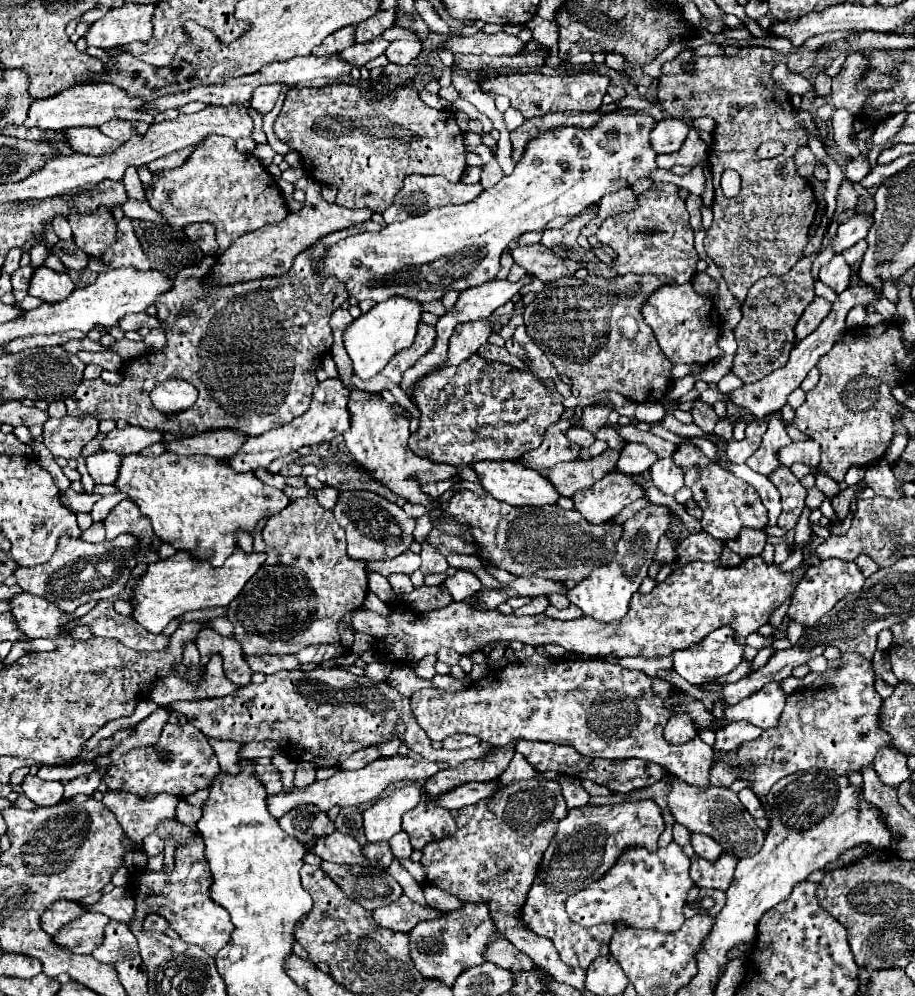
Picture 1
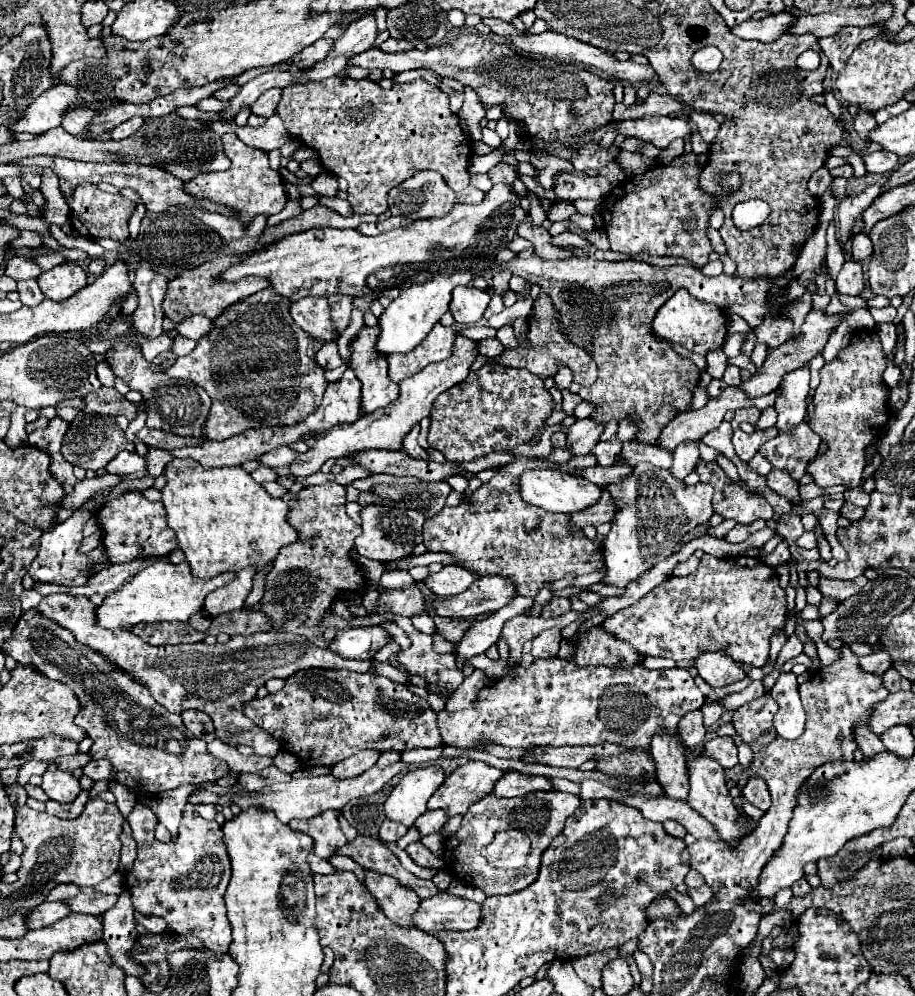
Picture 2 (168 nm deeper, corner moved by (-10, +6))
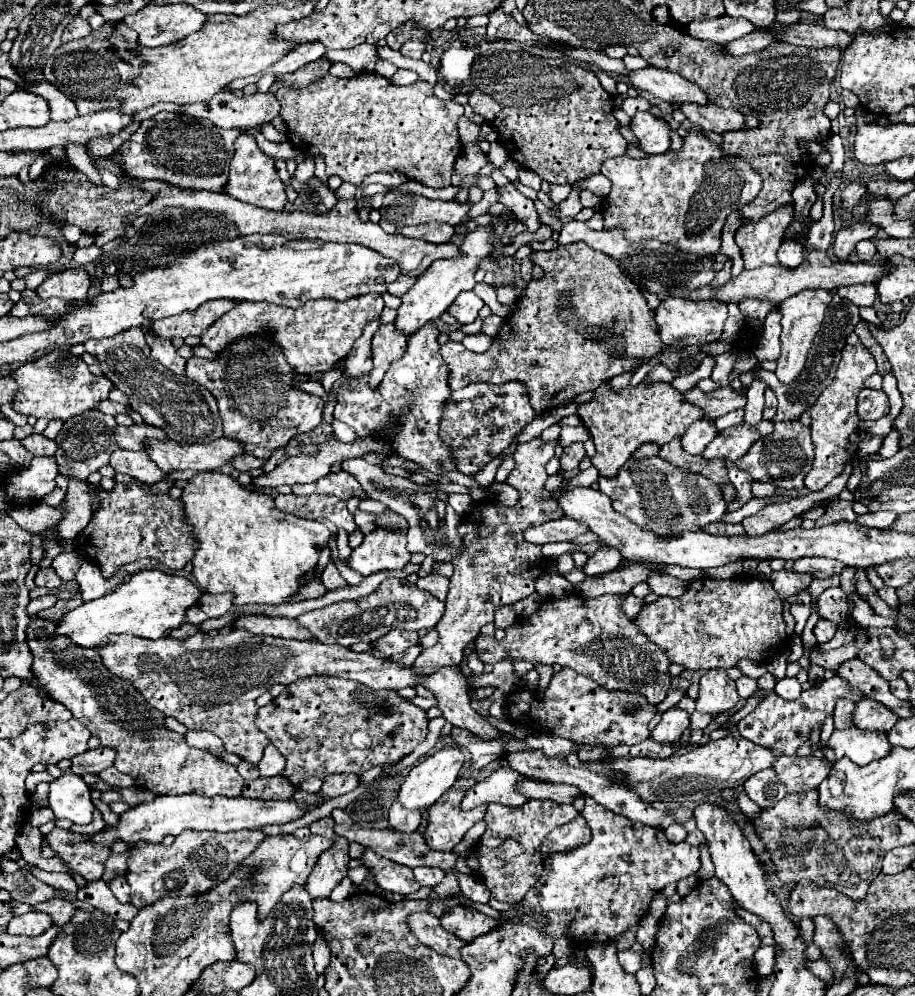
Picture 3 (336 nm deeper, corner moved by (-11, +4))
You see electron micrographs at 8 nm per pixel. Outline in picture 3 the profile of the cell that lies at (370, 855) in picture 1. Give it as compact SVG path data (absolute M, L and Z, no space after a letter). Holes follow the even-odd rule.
M394 803L388 811L388 827L398 833L414 833L420 825L420 813L404 809L400 803Z

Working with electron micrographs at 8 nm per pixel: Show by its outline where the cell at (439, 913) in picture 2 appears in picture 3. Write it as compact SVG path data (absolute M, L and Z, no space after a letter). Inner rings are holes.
M456 905L454 909L442 913L440 921L448 933L462 937L462 941L470 941L478 935L484 935L498 925L498 921L494 917L482 915L476 909L466 907L466 905Z

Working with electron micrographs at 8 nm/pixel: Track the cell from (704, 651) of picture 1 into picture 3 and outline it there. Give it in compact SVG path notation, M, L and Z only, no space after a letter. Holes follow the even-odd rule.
M724 669L704 671L700 677L700 697L696 701L696 711L700 713L726 713L738 703L736 683L728 677Z

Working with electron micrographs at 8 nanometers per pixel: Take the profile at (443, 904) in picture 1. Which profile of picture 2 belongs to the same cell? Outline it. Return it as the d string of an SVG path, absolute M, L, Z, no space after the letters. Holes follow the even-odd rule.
M357 837L355 841L341 847L341 851L337 851L337 853L351 857L363 869L397 879L403 887L409 887L411 891L415 891L419 895L419 899L429 899L439 893L439 889L433 885L433 881L425 881L425 879L419 879L413 873L409 873L399 863L399 859L383 843L379 843L375 839Z

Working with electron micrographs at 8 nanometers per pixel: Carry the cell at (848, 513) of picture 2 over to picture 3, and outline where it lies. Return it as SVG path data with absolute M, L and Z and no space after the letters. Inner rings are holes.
M878 511L875 513L868 513L858 515L857 523L872 527L872 528L888 528L897 519L898 515L893 511Z

